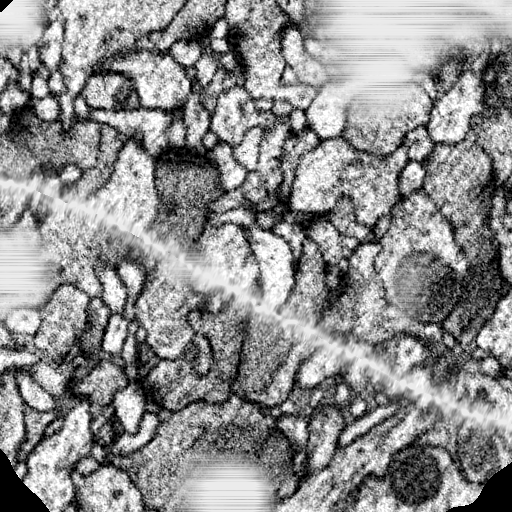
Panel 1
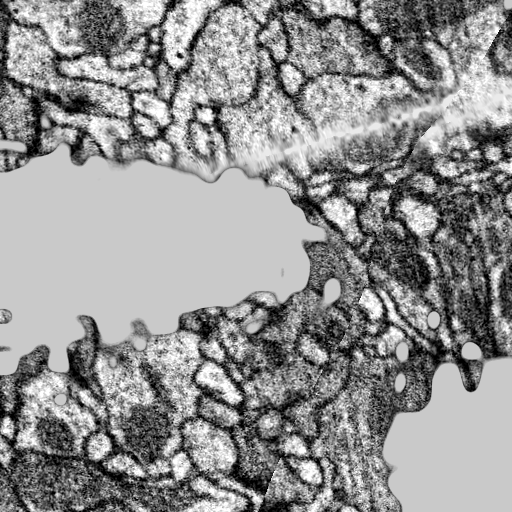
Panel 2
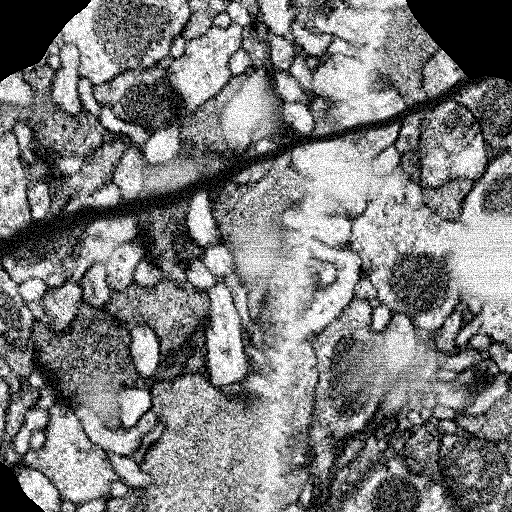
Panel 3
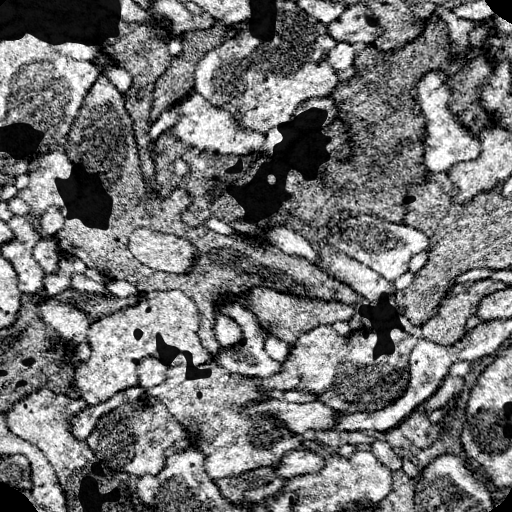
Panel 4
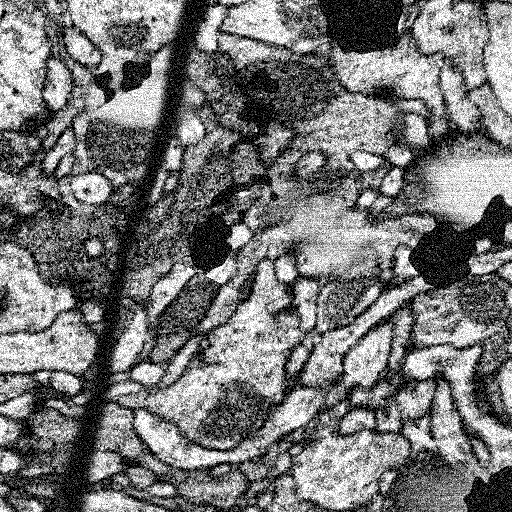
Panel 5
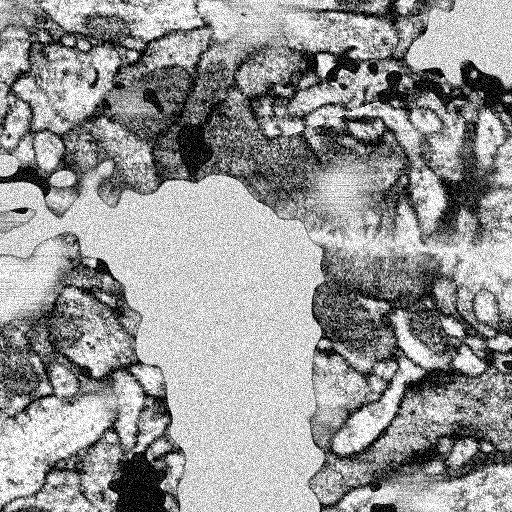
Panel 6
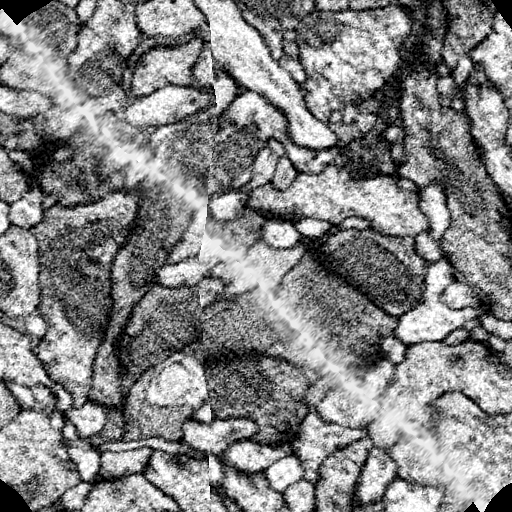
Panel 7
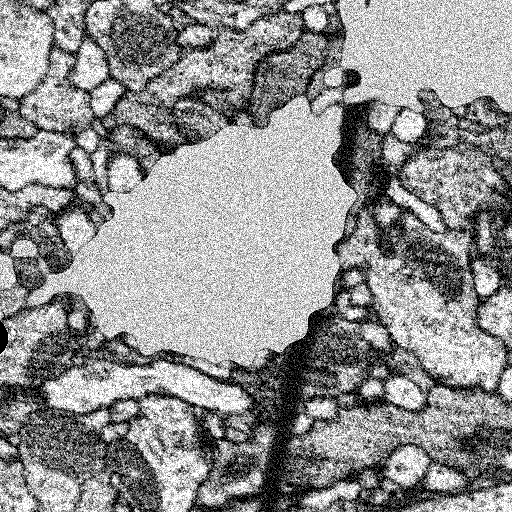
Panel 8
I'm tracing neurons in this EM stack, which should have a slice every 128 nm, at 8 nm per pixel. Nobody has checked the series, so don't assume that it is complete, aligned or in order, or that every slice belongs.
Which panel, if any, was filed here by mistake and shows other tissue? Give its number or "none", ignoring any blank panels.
none

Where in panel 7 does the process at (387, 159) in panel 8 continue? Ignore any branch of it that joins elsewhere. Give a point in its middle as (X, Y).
(299, 498)

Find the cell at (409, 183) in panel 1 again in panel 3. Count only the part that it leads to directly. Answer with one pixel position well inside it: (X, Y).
(389, 159)

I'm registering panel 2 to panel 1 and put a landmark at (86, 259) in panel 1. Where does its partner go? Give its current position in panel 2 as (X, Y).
(164, 383)

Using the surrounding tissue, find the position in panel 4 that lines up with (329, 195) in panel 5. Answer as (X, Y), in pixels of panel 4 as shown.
(164, 275)

